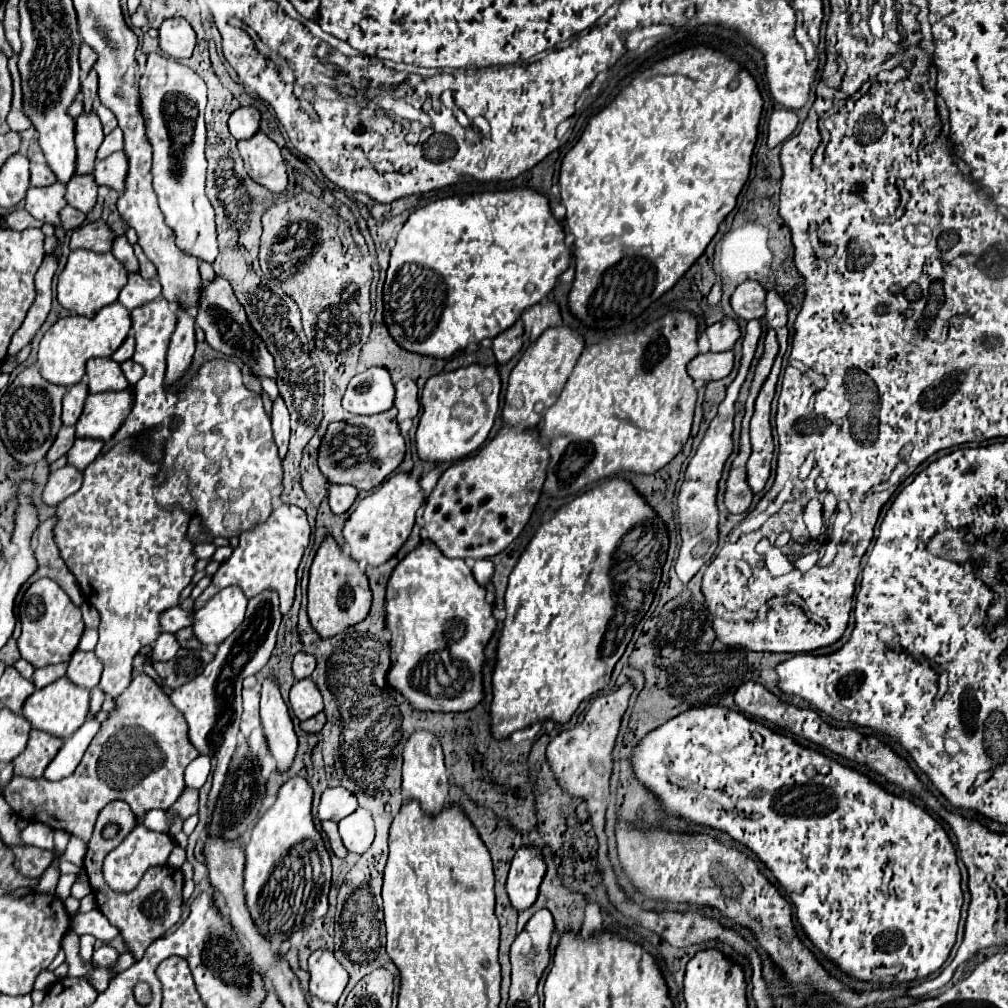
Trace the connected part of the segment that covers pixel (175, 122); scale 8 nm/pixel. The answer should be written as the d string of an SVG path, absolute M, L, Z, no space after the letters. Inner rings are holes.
M151 52L139 88L145 130L153 146L153 190L159 198L165 222L173 228L179 246L187 254L213 262L219 252L215 240L215 210L205 196L205 82L199 74L177 60ZM181 102L189 108L189 112L179 110Z

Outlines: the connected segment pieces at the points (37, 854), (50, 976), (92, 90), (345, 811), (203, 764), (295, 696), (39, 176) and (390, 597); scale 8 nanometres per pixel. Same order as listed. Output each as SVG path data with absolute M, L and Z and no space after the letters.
M11 846L11 852L15 856L15 868L29 878L37 878L54 858L52 852L35 846Z
M43 970L43 972L35 978L33 988L35 988L35 990L49 990L49 986L51 986L55 980L57 980L57 978L55 978L55 974L53 974L53 972Z
M91 70L89 76L83 80L81 84L81 92L83 92L83 104L85 104L85 112L93 110L93 100L97 98L97 72Z
M337 786L337 788L327 788L321 794L321 802L319 802L319 810L317 816L321 820L333 820L339 822L341 818L349 816L351 812L355 812L357 808L357 800L353 794L349 794L349 790Z
M197 756L185 770L185 784L191 788L201 788L211 772L209 756Z
M305 678L305 680L299 680L293 684L289 702L291 702L291 708L299 720L307 720L323 710L321 692L311 678Z
M35 164L35 166L31 166L31 186L51 186L55 182L57 182L57 178L47 168L47 164Z
M423 540L415 550L399 560L387 582L385 620L391 632L391 670L387 682L399 690L411 706L431 712L465 712L483 700L483 648L495 630L495 618L485 600L485 590L475 582L471 568L461 558L447 558L433 542Z

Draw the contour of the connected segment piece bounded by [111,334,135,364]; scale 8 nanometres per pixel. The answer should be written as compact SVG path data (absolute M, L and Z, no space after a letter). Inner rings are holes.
M131 334L125 338L125 342L117 348L117 352L111 356L115 362L125 362L125 360L129 360L131 356L133 356L133 348L135 348L135 340L131 338Z

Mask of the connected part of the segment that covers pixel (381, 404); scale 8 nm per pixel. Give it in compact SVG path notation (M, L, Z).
M367 368L365 372L351 378L345 396L343 408L351 414L379 414L393 406L395 388L383 368Z

